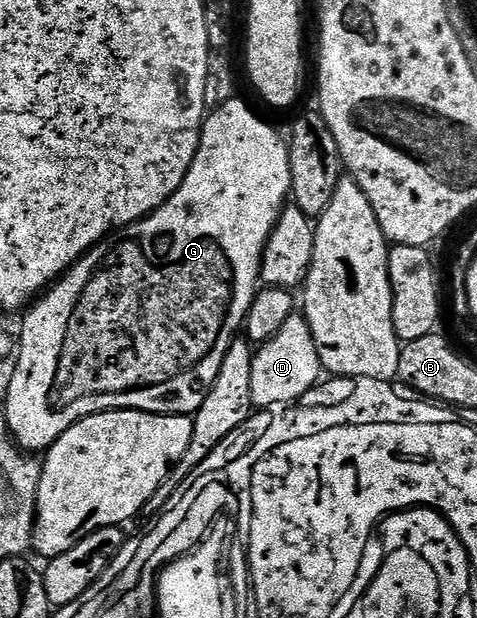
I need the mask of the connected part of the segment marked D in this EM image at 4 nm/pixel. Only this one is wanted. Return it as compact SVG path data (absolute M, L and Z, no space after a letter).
M295 315L287 319L281 330L253 354L251 367L253 404L257 407L285 407L290 403L297 403L308 389L322 380L322 377L319 351L315 347L315 339L311 335L309 324L306 323L304 316Z

